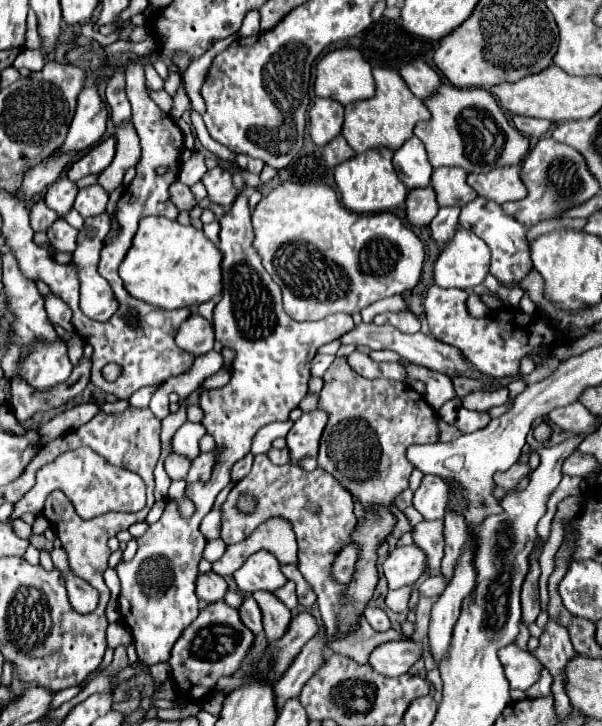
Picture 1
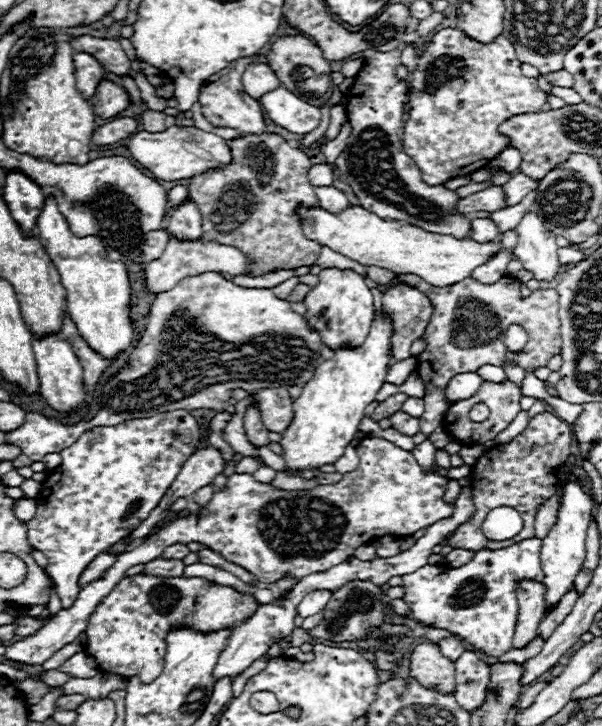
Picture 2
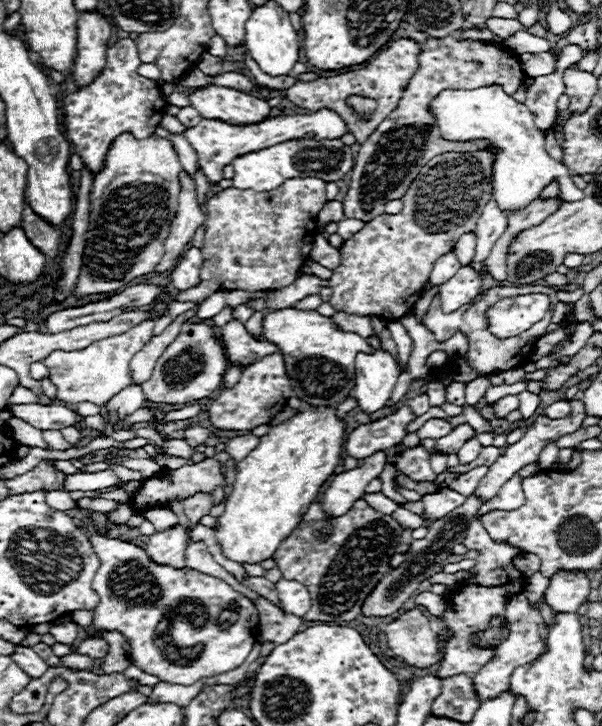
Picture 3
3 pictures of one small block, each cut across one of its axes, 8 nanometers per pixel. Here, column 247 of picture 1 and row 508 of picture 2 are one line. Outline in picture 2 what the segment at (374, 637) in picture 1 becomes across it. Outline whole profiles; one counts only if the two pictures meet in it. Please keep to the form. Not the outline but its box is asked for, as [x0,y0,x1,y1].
[444,412,572,550]

